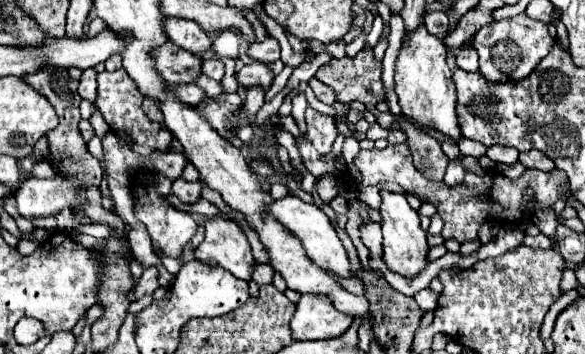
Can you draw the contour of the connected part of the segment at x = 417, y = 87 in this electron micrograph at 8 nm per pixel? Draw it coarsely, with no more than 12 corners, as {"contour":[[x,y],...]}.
{"contour":[[426,26],[396,60],[402,114],[462,138],[446,46]]}

